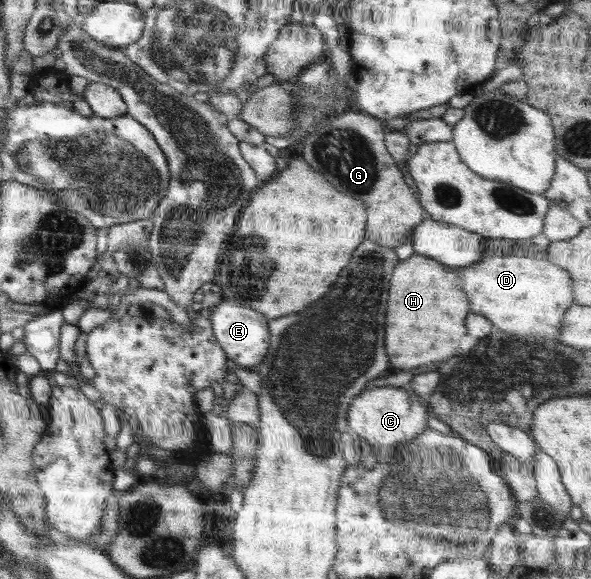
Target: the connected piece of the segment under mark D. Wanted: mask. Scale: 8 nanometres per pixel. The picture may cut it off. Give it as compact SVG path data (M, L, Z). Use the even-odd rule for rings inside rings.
M536 255L482 257L474 265L459 268L470 311L489 319L495 329L518 336L559 339L564 312L574 304L574 289L568 271Z

